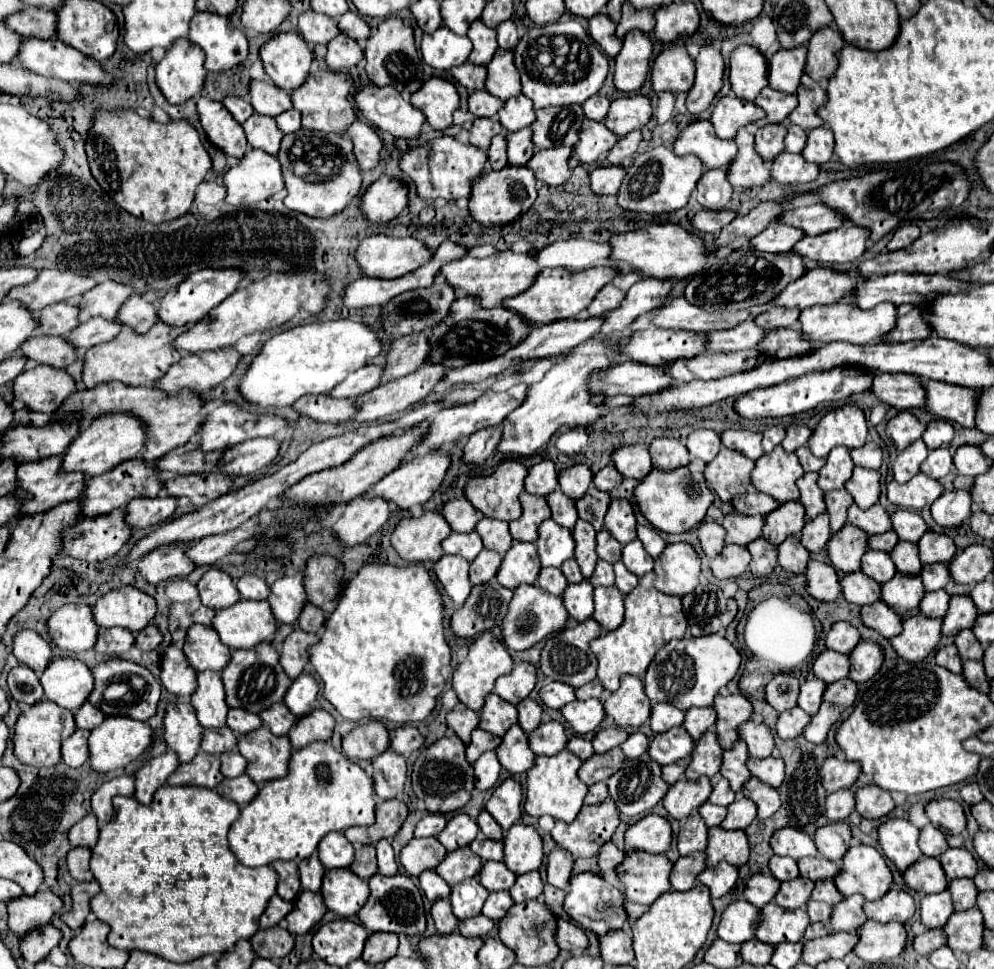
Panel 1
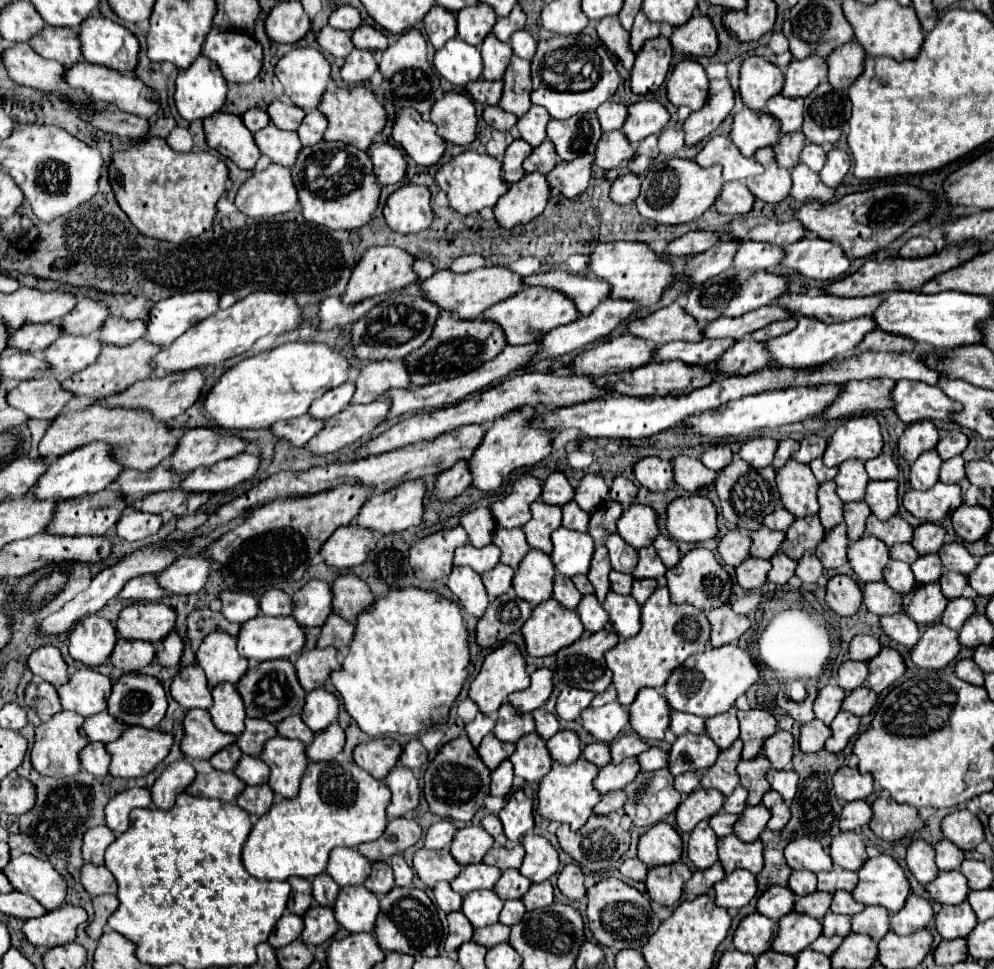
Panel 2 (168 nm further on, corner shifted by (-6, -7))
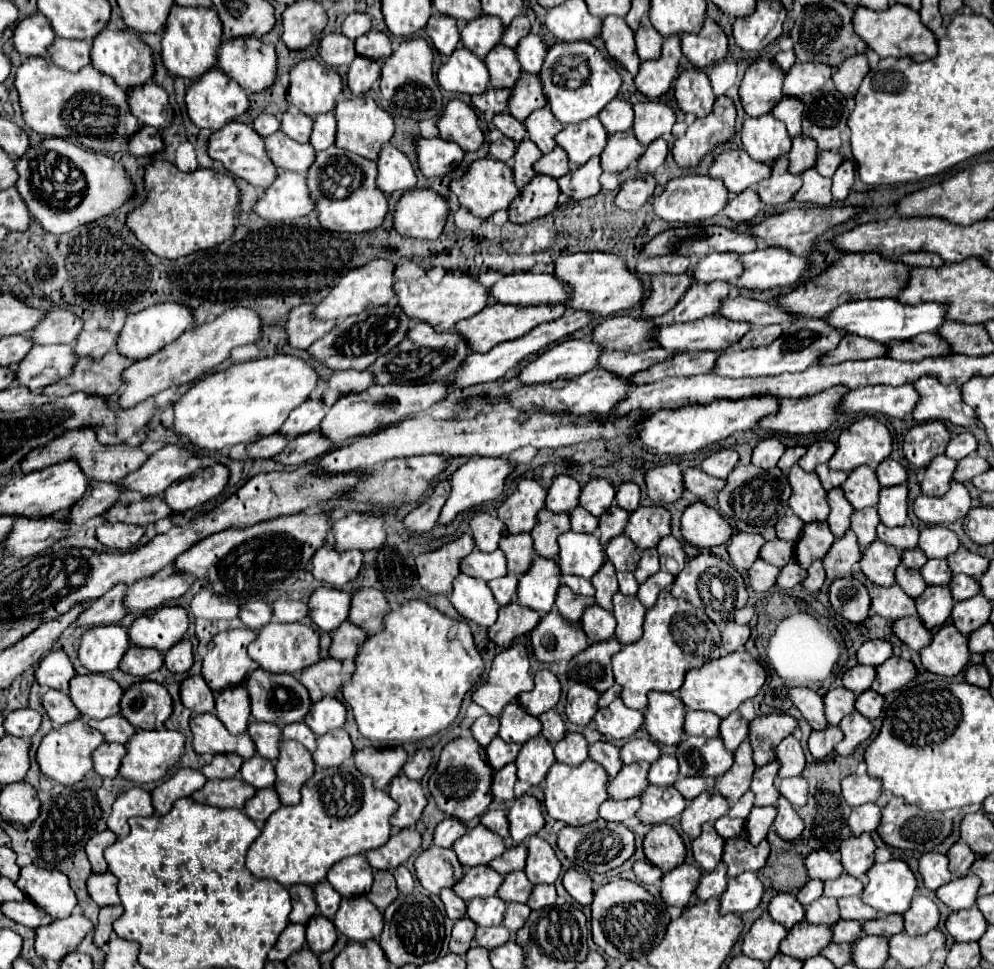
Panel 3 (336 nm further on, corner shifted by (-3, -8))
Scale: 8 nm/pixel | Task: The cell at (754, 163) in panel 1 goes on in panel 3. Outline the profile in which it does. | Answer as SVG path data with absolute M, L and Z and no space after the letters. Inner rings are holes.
M778 158L772 166L772 176L758 186L758 196L764 204L778 206L792 200L800 190L802 178L788 172L788 158Z

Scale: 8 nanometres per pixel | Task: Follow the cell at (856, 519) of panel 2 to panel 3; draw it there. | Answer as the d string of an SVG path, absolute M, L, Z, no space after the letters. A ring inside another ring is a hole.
M864 508L856 510L852 516L852 530L858 536L858 542L862 550L866 550L876 540L876 526L880 524L880 516L876 508Z

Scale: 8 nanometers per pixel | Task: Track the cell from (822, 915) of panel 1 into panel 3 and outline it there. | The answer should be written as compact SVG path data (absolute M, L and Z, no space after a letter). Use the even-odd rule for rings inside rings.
M840 920L832 926L832 932L834 932L834 942L836 944L856 942L858 938L862 938L862 924L852 922L852 920Z

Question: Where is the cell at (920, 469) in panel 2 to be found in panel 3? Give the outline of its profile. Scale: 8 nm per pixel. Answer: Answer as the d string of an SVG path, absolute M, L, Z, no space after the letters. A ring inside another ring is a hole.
M936 456L928 470L924 470L924 478L922 478L922 494L926 496L942 496L948 492L950 484L952 484L952 474L956 470L956 460L948 458L948 456Z

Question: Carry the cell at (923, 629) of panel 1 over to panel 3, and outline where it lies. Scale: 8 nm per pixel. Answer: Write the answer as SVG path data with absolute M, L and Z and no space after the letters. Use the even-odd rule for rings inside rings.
M948 624L934 634L932 644L922 648L920 656L922 656L922 666L928 672L952 678L960 674L970 662L968 636L960 634L954 624Z

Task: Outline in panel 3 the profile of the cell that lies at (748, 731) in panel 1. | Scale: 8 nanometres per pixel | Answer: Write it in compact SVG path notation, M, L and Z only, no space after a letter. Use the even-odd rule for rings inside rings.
M790 734L788 738L784 738L776 748L776 758L782 764L780 778L800 776L804 766L806 766L806 756L804 756L804 750L802 750L800 738L796 734Z

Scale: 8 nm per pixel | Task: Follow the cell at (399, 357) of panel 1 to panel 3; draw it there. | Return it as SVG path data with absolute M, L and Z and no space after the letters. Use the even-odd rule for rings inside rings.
M342 370L342 372L332 372L328 378L328 388L320 398L324 398L326 406L332 406L340 396L348 392L362 392L374 384L374 378L368 370Z

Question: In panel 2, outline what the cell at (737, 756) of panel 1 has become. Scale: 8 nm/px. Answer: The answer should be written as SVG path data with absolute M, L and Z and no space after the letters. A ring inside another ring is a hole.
M759 753L759 757L755 757L755 761L739 761L737 773L739 773L741 785L749 791L747 805L759 805L763 793L767 793L771 789L765 781L765 773L769 767L771 767L771 763L763 753Z

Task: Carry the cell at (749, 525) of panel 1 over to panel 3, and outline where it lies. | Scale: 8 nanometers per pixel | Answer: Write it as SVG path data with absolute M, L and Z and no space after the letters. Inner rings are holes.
M774 538L762 546L760 558L778 568L784 568L788 562L794 560L794 542L784 542L780 538Z

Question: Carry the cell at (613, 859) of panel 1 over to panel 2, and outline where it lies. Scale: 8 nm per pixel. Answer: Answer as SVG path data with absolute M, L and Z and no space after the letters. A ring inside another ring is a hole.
M627 859L623 861L623 865L619 867L619 873L627 879L633 879L633 881L643 881L645 875L647 875L647 865L643 865L639 859Z

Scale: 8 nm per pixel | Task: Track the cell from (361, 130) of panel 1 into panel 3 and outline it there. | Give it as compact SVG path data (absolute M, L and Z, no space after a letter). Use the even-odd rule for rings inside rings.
M386 144L378 158L378 188L390 196L392 192L406 192L416 188L416 174L412 168L412 162L406 154L396 150L394 146Z

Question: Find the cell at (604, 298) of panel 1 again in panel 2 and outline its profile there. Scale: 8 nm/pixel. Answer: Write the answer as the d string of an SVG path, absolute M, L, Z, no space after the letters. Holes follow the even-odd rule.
M559 269L547 273L539 271L531 277L523 277L523 281L525 285L543 285L543 287L559 289L567 297L575 299L575 305L581 315L591 313L591 309L595 309L601 301L611 297L611 285L607 285L605 281L593 281L589 277L571 275Z

